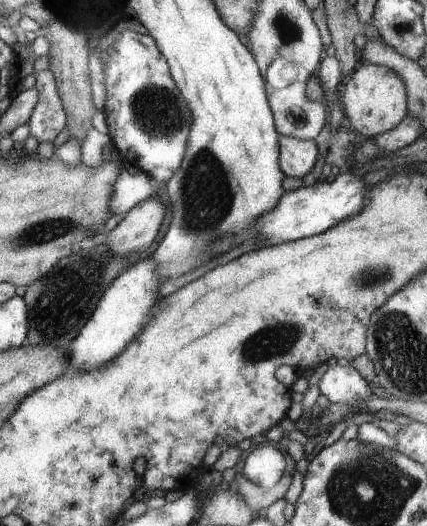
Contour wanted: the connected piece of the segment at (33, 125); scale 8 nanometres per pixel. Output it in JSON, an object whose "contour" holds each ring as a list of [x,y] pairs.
{"contour":[[[51,70],[34,71],[39,101],[33,109],[30,121],[30,135],[40,142],[60,141],[67,125],[67,111],[62,97],[55,85],[55,77]]]}

